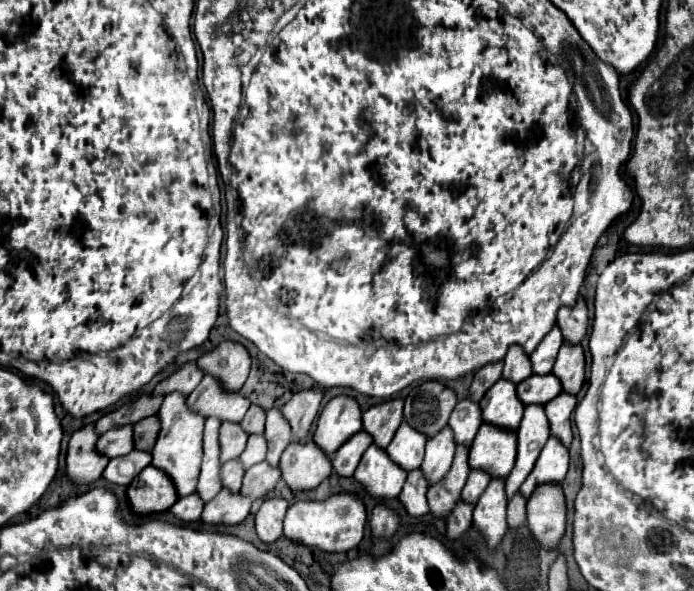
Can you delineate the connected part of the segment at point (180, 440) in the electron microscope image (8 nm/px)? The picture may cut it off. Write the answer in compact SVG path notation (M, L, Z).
M168 395L164 399L158 411L162 429L152 449L152 465L164 469L170 475L180 497L196 491L196 479L200 475L200 459L204 455L202 443L204 443L204 423L206 423L206 419L200 419L200 415L192 415L192 411L184 407L184 403L188 403L186 395Z

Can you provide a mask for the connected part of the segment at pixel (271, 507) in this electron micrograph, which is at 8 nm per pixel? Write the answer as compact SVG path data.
M268 497L262 501L256 513L256 533L264 543L274 543L282 535L282 519L286 509L288 501L282 497Z

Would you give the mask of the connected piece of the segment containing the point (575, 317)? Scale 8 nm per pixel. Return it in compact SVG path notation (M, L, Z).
M578 295L576 305L560 307L558 325L560 325L566 341L580 343L580 339L586 333L586 325L588 325L588 309L586 309L586 303L584 303L582 295Z

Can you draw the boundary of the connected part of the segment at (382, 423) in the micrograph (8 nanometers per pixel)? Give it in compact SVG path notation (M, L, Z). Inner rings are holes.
M390 399L390 401L382 401L378 405L372 405L362 415L362 423L364 423L362 427L364 427L364 431L368 431L372 435L376 445L388 447L398 425L402 423L402 407L404 407L402 399Z

